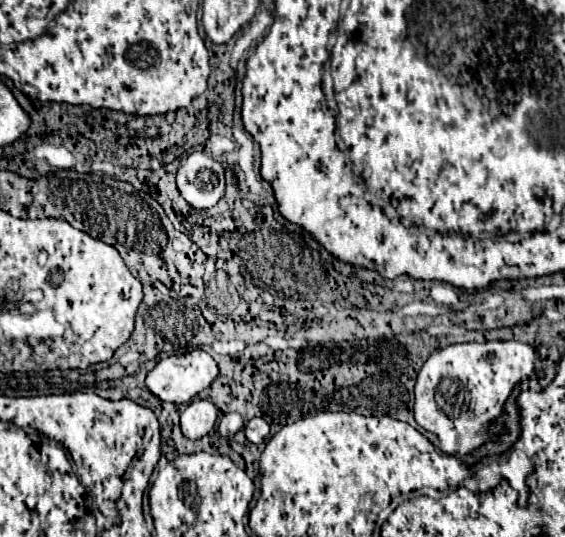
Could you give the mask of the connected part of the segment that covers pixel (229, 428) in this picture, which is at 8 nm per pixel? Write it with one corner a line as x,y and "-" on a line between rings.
227,413
219,423
219,433
223,437
233,437
243,427
243,417
239,413

